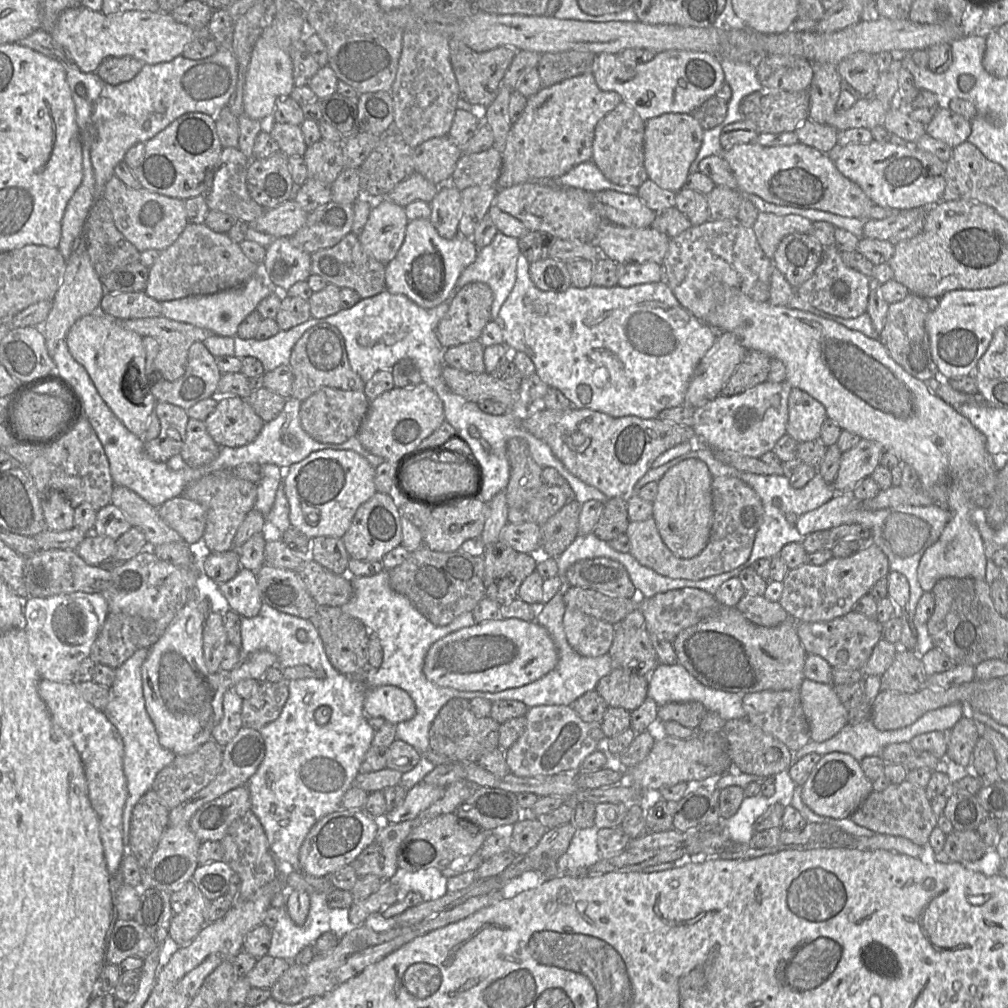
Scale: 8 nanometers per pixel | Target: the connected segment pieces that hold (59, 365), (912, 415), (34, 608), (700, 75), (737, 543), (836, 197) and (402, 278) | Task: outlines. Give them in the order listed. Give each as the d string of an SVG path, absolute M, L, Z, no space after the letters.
M66 340L58 343L53 360L56 364L56 377L70 391L77 411L88 419L104 448L114 486L124 486L150 505L158 507L165 501L181 495L183 486L189 479L212 473L212 470L203 470L202 466L186 466L180 470L172 470L166 463L152 460L144 449L144 439L130 432L111 411L99 395L86 369L70 354Z
M722 282L713 283L712 289L713 309L705 318L707 325L716 332L733 333L747 350L763 352L783 362L786 382L792 388L798 388L819 401L826 410L827 419L834 421L841 429L879 443L883 450L895 454L901 464L910 465L916 471L923 491L948 481L945 508L951 518L939 539L920 559L917 577L923 591L931 592L936 582L946 577L984 580L990 552L985 549L975 523L975 511L986 510L989 506L998 472L997 460L987 451L986 437L966 417L933 394L924 381L913 377L897 364L878 339L809 312L775 306L769 301L754 301L739 289Z
M74 592L47 598L27 598L23 605L23 630L41 679L60 683L80 680L79 665L89 657L108 614L108 603L98 593Z
M668 50L656 53L655 57L646 63L624 60L616 54L600 53L596 59L593 75L601 90L618 93L623 103L633 108L644 121L647 121L665 113L691 114L703 102L715 96L725 83L720 60L719 57L710 53L686 50Z
M713 477L713 523L708 543L697 556L679 558L663 542L653 518L631 521L626 530L630 541L629 553L643 566L672 579L702 580L736 569L749 559L756 534L762 524L764 508L759 495L736 477Z
M800 142L789 146L736 144L723 151L743 194L754 194L766 202L798 209L815 209L849 218L866 219L875 205L854 182L835 166L833 155Z
M428 219L410 220L402 246L395 258L386 264L386 290L403 294L422 308L437 307L453 297L459 276L475 261L477 252L471 238L458 234L452 239L445 239Z

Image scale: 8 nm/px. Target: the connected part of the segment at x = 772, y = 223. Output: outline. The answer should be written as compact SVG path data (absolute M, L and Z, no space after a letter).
M759 212L752 227L765 255L772 259L781 240L789 234L806 233L812 228L812 221L798 215L778 216Z

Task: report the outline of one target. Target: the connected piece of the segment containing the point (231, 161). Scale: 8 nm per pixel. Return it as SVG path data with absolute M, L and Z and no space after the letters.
M236 147L223 148L217 165L205 178L204 197L210 211L220 211L246 223L253 223L265 212L247 190L246 173L251 160Z

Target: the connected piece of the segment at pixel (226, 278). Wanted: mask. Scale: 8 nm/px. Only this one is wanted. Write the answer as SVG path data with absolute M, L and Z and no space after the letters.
M189 223L172 245L159 251L159 257L149 268L144 292L159 302L173 301L235 288L259 273L261 266L248 259L226 233L214 232L205 224Z

